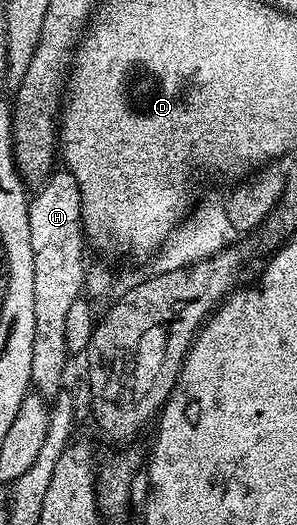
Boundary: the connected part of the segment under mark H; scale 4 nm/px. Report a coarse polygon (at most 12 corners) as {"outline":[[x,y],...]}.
{"outline":[[55,170],[28,226],[36,314],[30,383],[62,389],[64,322],[83,295],[82,195]]}

